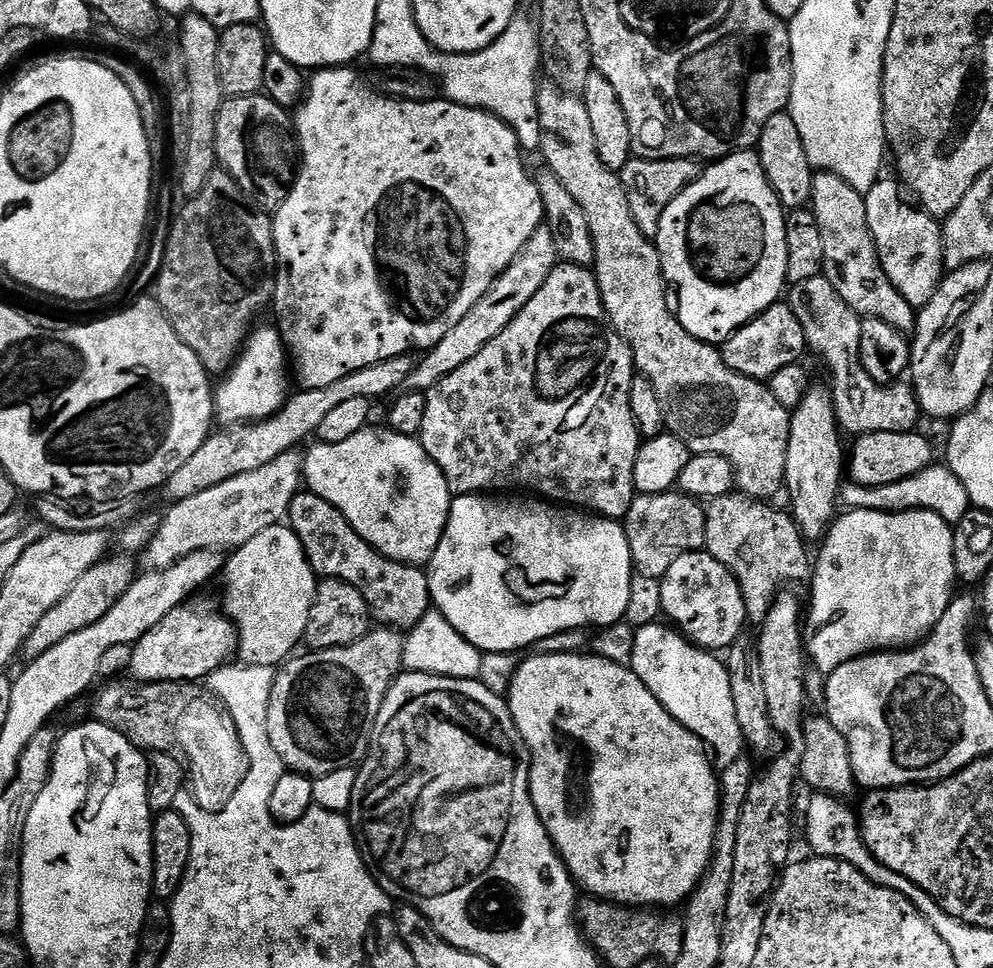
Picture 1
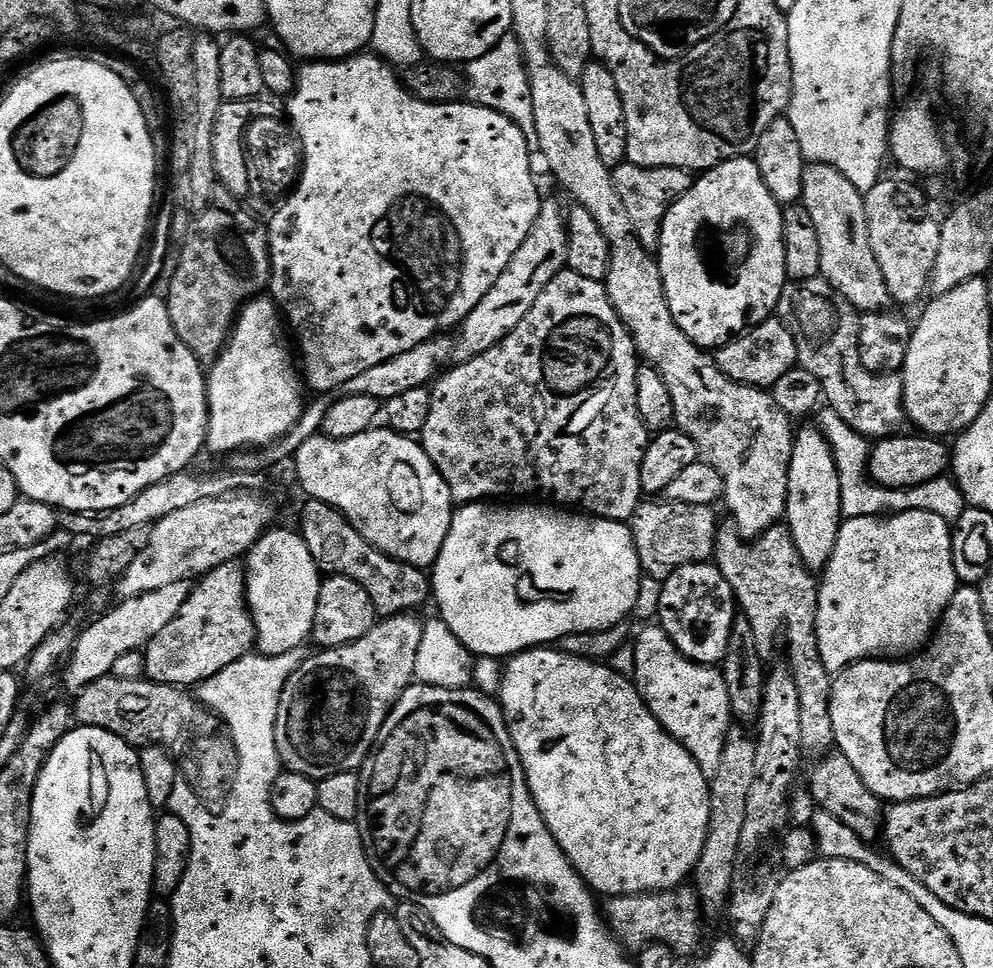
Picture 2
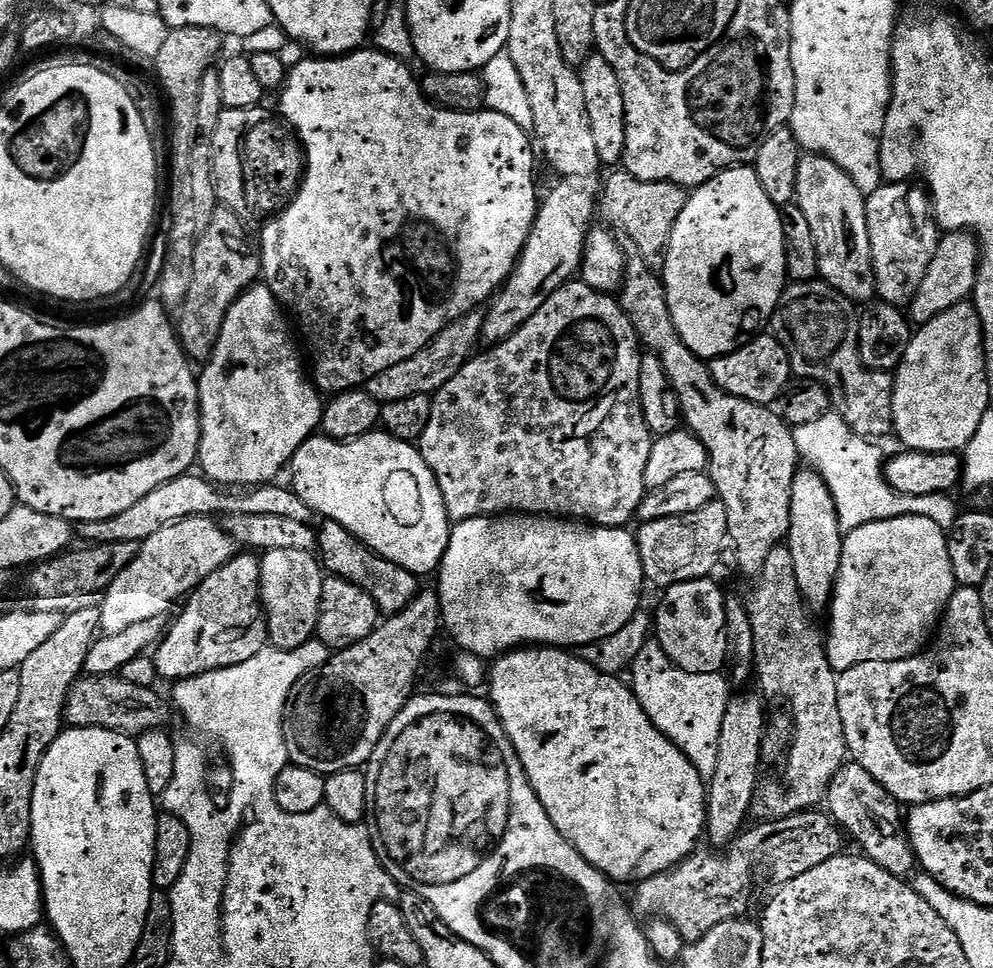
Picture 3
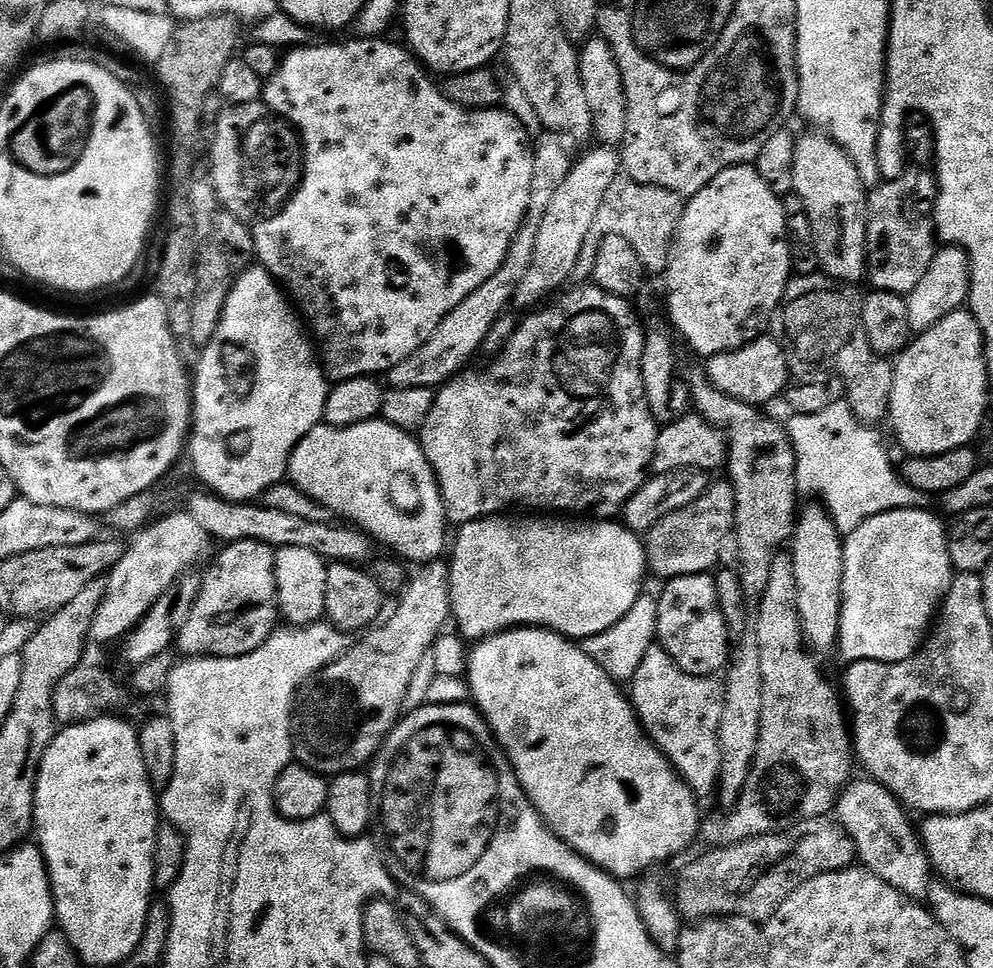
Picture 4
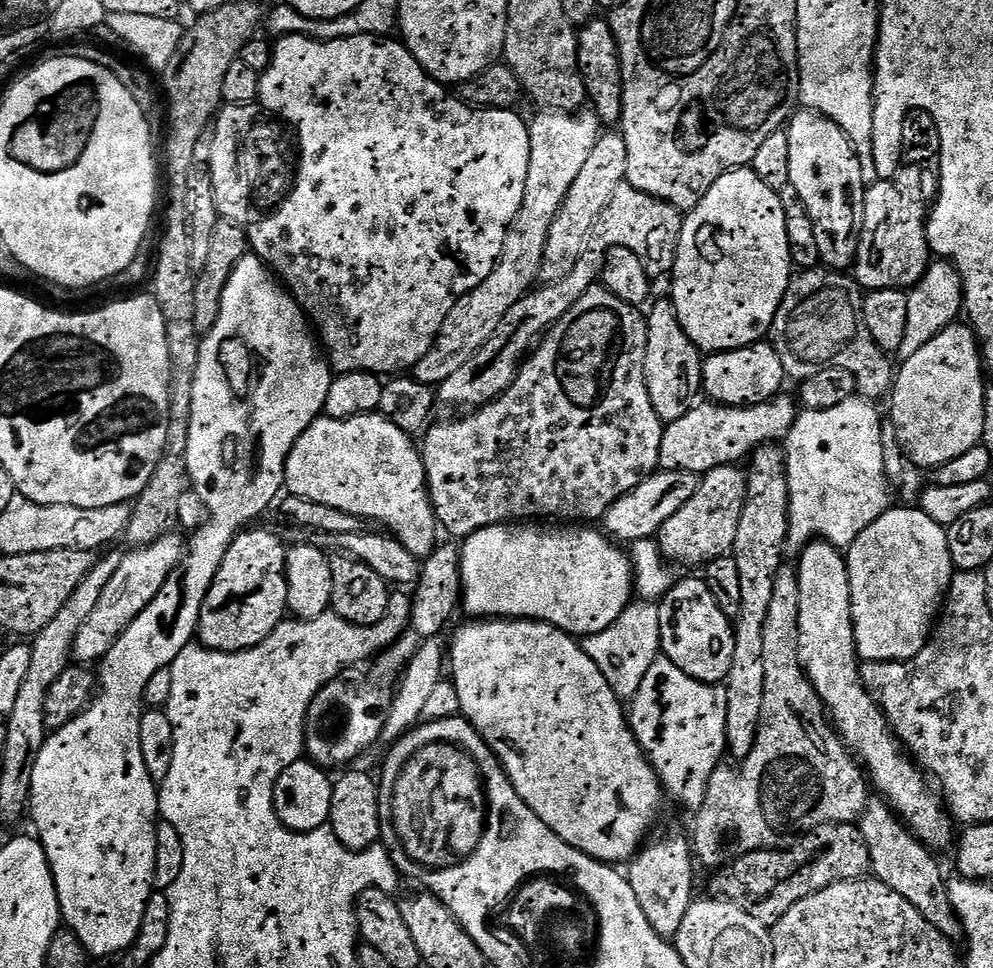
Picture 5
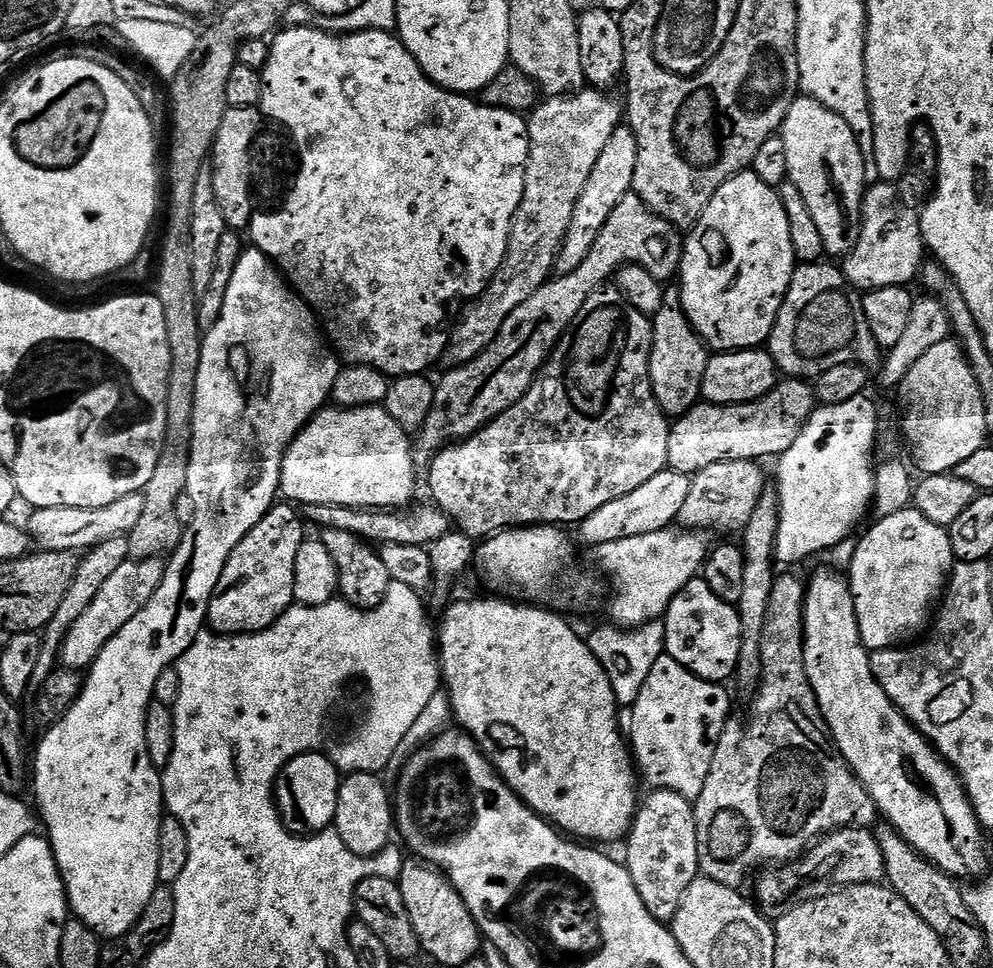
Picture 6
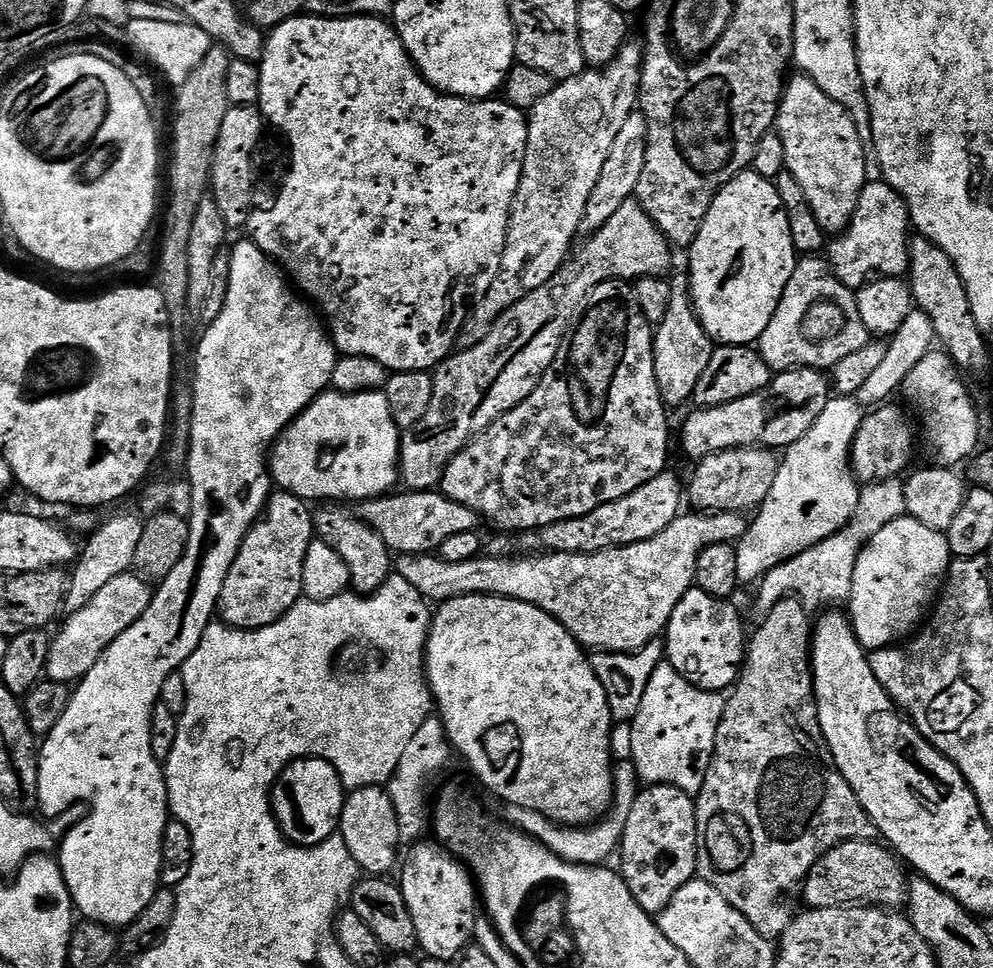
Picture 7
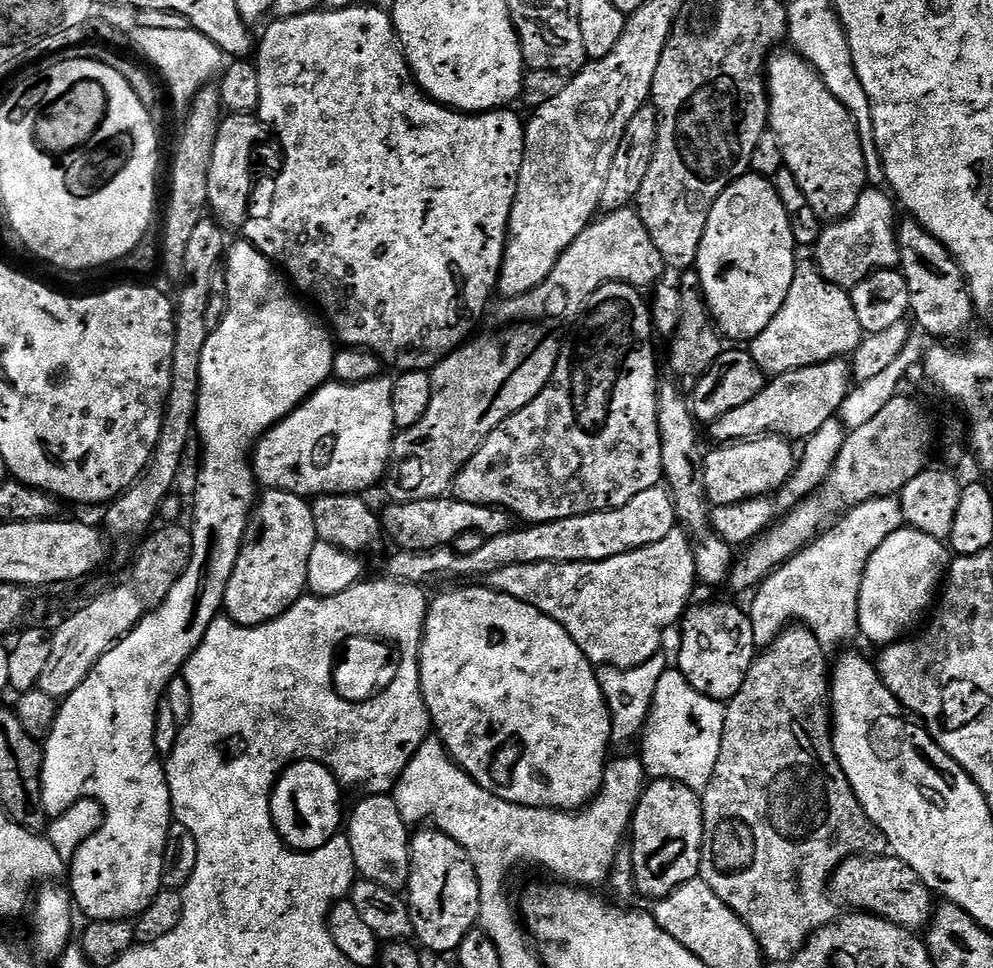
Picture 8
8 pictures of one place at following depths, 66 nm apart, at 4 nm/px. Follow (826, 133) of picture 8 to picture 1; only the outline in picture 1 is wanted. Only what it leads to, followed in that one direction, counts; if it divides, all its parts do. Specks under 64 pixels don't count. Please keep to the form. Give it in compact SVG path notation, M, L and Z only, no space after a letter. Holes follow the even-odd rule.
M820 172L814 175L810 211L816 216L818 230L822 230L822 250L824 251L822 276L825 281L828 279L827 287L838 290L842 302L846 302L846 306L850 306L850 310L854 310L864 320L881 320L905 334L915 333L918 328L917 309L912 308L910 302L906 302L906 298L902 298L902 294L898 294L898 290L892 285L890 278L886 278L886 270L882 270L874 246L874 238L870 234L866 202L862 193L854 190L854 186L842 182L837 176L831 176L828 172Z

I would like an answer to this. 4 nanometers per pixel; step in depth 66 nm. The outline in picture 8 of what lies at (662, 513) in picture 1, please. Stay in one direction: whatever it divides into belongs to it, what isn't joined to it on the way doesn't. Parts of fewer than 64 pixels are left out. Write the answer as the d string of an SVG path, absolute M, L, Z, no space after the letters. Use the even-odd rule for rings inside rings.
M779 435L757 436L751 440L724 442L704 458L704 489L713 505L741 504L755 496L776 494L787 484L798 463L793 441Z

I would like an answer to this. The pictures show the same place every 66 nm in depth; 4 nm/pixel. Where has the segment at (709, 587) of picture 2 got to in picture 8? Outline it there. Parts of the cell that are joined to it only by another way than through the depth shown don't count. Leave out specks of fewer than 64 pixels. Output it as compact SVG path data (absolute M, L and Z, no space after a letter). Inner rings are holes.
M700 604L689 607L679 621L680 653L676 660L678 670L702 694L721 702L734 698L742 692L742 682L752 671L752 664L758 655L754 638L754 626L747 611L732 604Z

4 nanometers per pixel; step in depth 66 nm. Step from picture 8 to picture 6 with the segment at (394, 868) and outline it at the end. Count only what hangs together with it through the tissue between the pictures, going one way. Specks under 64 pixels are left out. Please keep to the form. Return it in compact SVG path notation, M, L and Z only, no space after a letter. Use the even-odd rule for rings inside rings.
M356 770L353 776L345 775L340 781L338 790L338 810L336 811L336 823L334 830L346 842L349 853L356 856L376 856L388 844L388 839L394 836L394 800L387 788L376 776L371 776L371 771Z

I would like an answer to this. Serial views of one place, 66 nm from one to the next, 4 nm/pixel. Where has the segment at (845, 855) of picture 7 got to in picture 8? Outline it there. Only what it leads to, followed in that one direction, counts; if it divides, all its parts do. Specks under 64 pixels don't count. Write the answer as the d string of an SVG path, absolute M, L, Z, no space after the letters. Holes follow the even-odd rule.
M881 854L878 856L862 855L852 856L844 860L832 873L830 892L841 905L849 904L849 909L859 910L864 914L881 916L891 924L909 930L927 929L934 911L934 894L894 854Z

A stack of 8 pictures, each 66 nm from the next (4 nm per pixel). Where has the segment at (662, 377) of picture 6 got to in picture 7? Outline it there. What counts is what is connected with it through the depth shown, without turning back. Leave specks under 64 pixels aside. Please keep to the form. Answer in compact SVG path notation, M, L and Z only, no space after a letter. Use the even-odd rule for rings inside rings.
M673 271L670 283L670 298L666 314L659 324L655 325L652 345L654 346L654 378L658 382L660 397L669 409L675 410L692 400L694 390L702 379L702 373L705 372L706 366L710 366L714 342L706 334L692 305L692 291L687 271Z

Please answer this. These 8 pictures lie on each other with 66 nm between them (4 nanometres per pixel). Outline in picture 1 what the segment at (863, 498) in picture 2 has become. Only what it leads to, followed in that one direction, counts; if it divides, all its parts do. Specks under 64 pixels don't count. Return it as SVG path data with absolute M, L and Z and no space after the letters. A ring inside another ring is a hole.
M947 466L927 468L914 478L908 478L894 486L886 486L885 488L870 488L861 491L855 486L848 486L843 489L842 500L843 503L848 503L849 509L859 508L863 505L865 508L886 512L911 512L913 510L937 512L947 524L953 526L959 525L963 521L960 519L970 512L966 486L962 486L962 482L958 482L958 478Z

